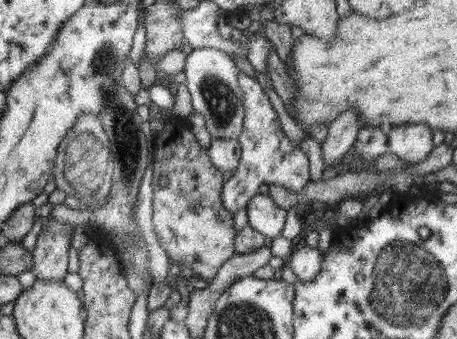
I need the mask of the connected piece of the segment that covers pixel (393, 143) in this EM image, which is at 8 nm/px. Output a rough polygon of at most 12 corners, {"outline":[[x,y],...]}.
{"outline":[[422,123],[393,126],[387,150],[419,163],[435,147]]}

